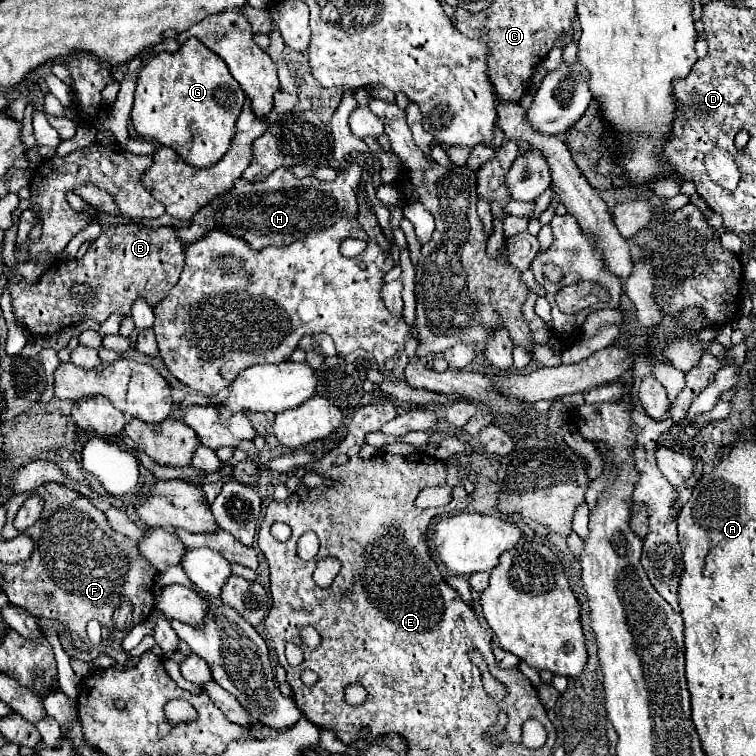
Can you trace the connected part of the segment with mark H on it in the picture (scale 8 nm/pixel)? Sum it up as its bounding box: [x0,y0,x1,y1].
[177,89,367,249]

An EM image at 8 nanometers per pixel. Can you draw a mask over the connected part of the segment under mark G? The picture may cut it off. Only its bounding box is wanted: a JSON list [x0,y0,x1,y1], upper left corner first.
[131,39,245,167]

